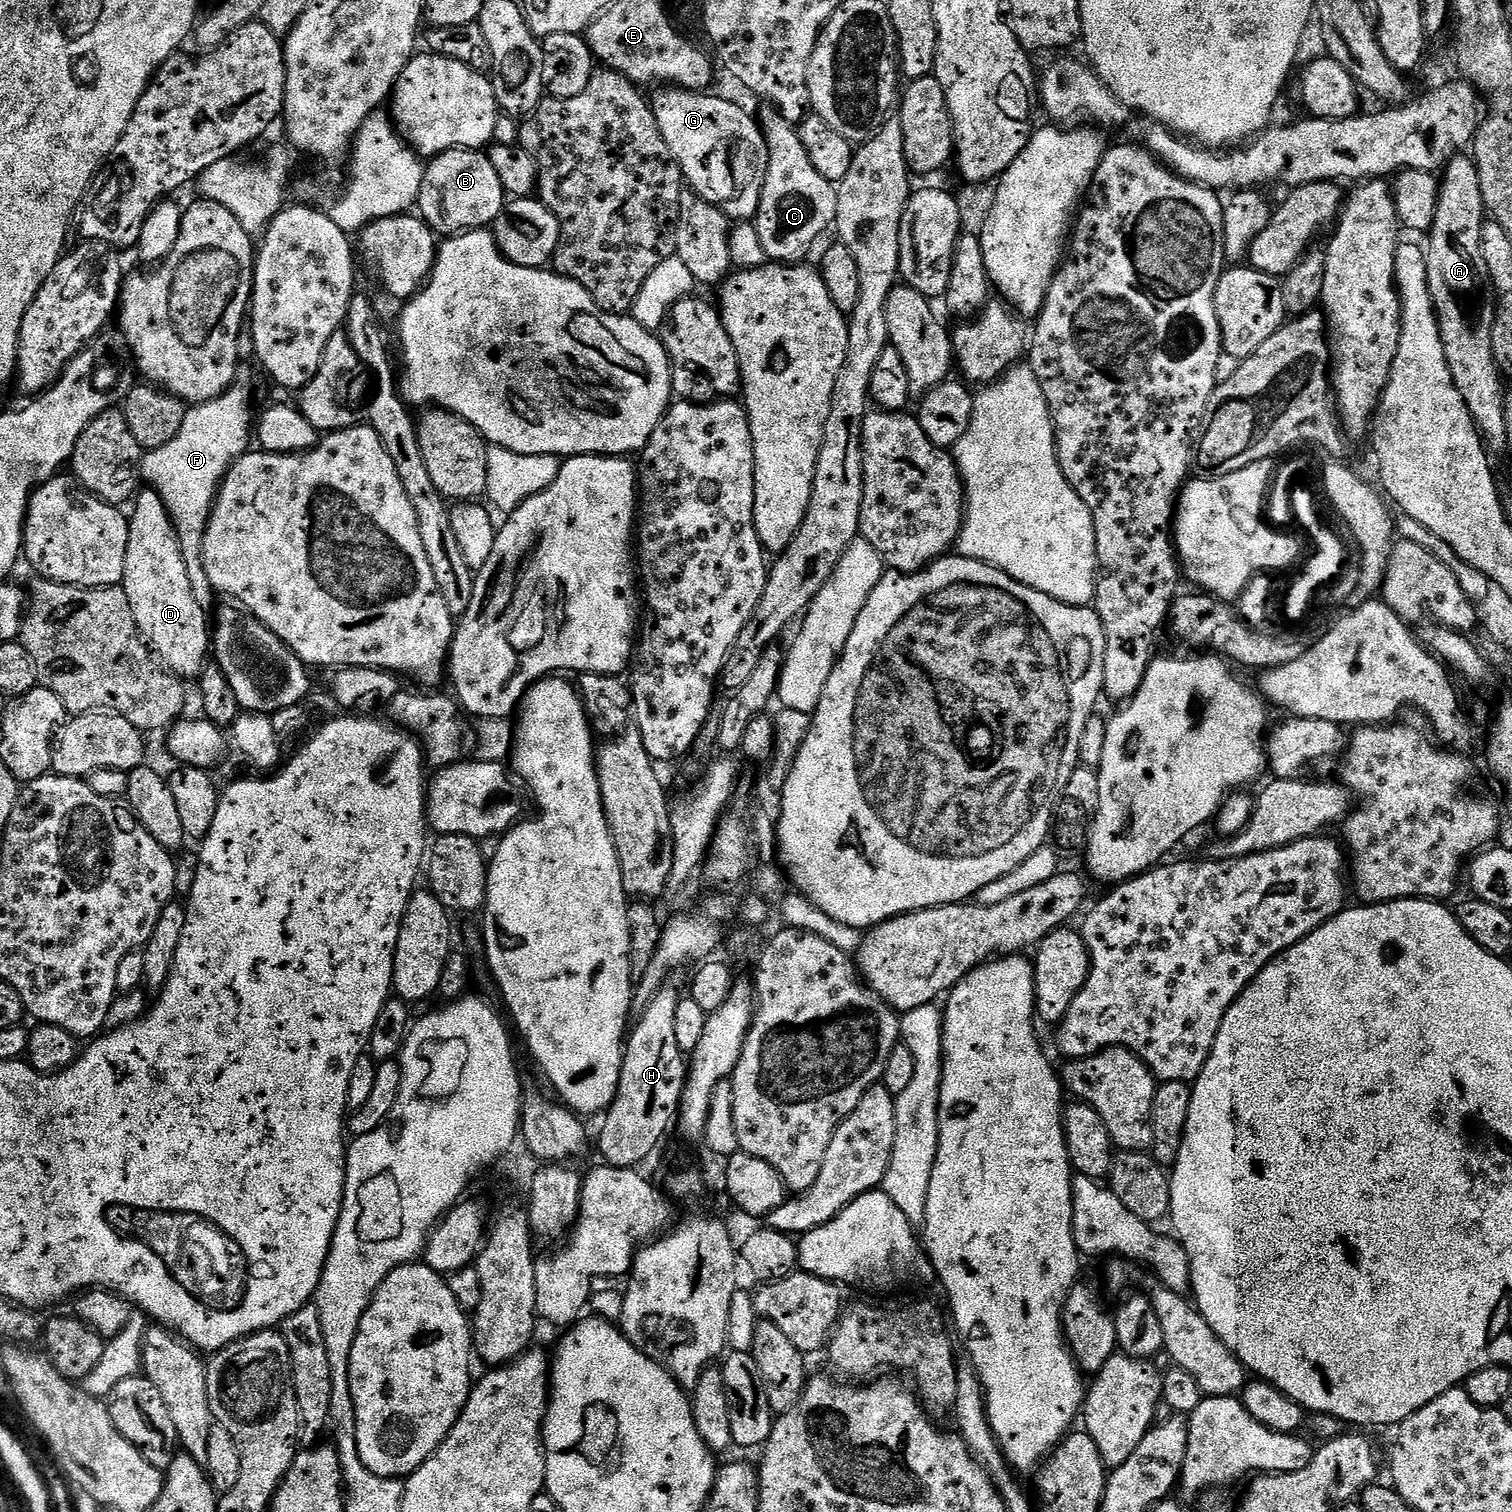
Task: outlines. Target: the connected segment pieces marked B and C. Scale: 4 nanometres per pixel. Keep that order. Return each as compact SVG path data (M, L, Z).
M451 148L439 152L427 161L422 178L422 190L418 201L418 215L432 227L437 237L458 236L461 232L474 232L495 225L506 203L506 193L487 151L474 148Z
M764 106L764 109L758 112L758 123L760 131L764 133L768 151L766 182L762 186L760 205L754 217L758 238L762 238L762 250L768 255L769 261L778 264L799 264L809 259L807 256L808 251L812 248L812 243L827 228L829 231L835 225L836 211L838 210L837 185L828 181L814 168L814 163L810 162L806 148L802 146L797 129L785 118L783 113L777 112L775 107Z

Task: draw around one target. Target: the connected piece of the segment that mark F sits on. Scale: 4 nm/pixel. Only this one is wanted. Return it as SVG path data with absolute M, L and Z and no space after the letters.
M244 378L237 379L236 383L232 385L231 388L225 390L218 398L214 398L210 402L205 404L193 404L187 409L185 414L185 421L182 422L182 428L179 430L178 434L174 435L164 446L160 446L152 451L145 451L142 456L142 476L146 481L147 487L151 491L159 493L162 498L164 505L166 506L170 518L172 519L172 524L176 528L176 533L178 534L178 542L180 543L180 553L182 558L186 562L186 574L190 574L190 590L194 590L194 598L198 598L198 606L202 606L205 610L211 609L211 604L218 600L218 594L210 586L210 578L206 578L206 566L204 565L204 535L206 534L206 526L212 518L212 507L216 505L216 496L220 493L220 484L224 480L224 476L228 473L229 468L231 468L232 463L237 460L239 456L243 456L245 452L249 451L250 444L248 444L248 439L251 441L254 436L254 412L252 416L252 388L250 385L244 381Z

